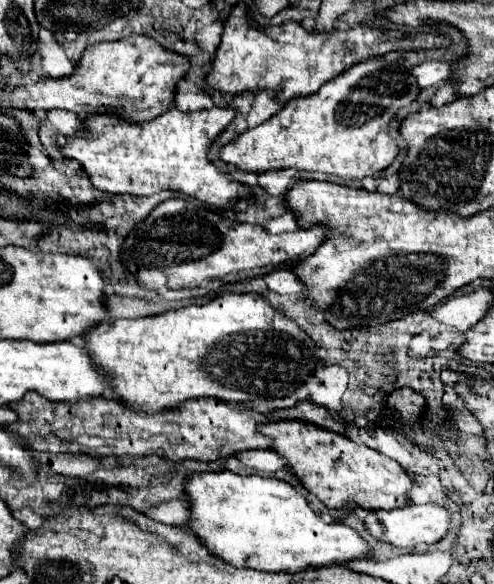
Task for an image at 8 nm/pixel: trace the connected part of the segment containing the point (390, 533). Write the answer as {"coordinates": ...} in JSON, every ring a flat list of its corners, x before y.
{"coordinates":[[424,504,424,506,404,506,404,508,394,508,394,510,372,510,364,518,364,528,380,542,388,542,396,548,414,548,420,542,434,544,438,542,444,534,446,528,450,526,448,512,436,504]]}

